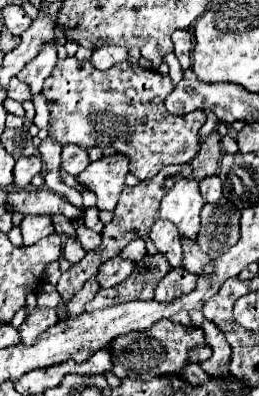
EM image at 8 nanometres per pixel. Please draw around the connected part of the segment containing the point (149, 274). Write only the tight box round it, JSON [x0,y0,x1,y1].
[85,254,171,312]

